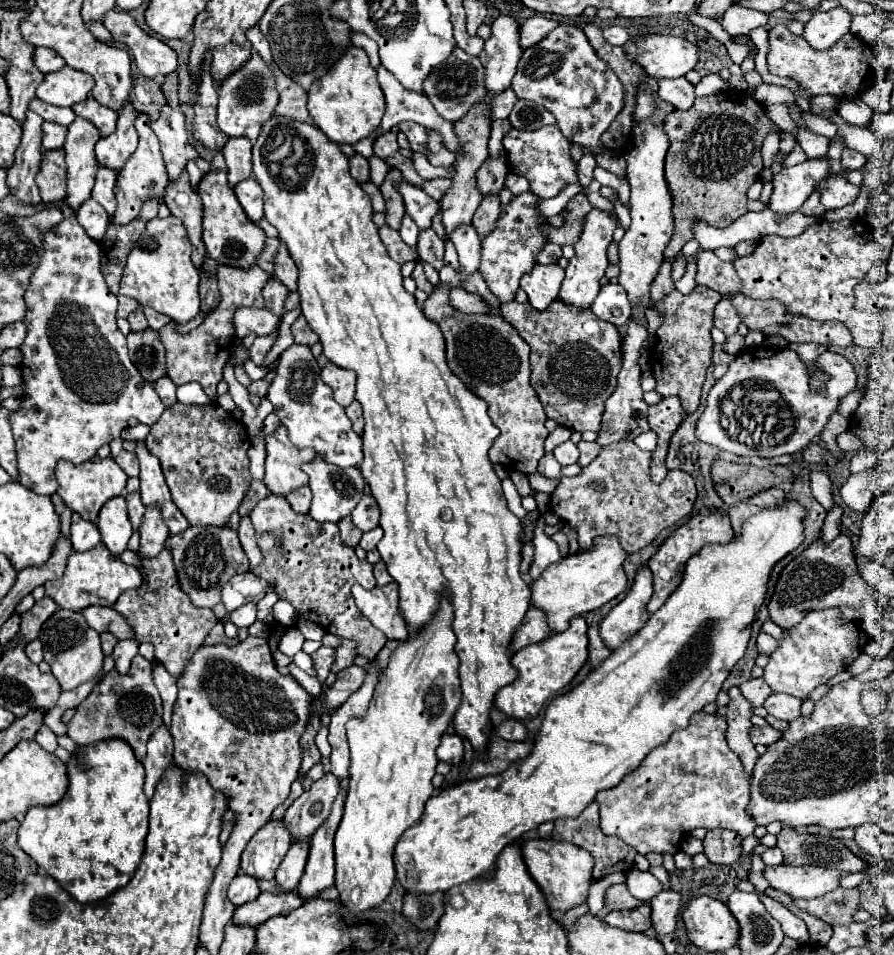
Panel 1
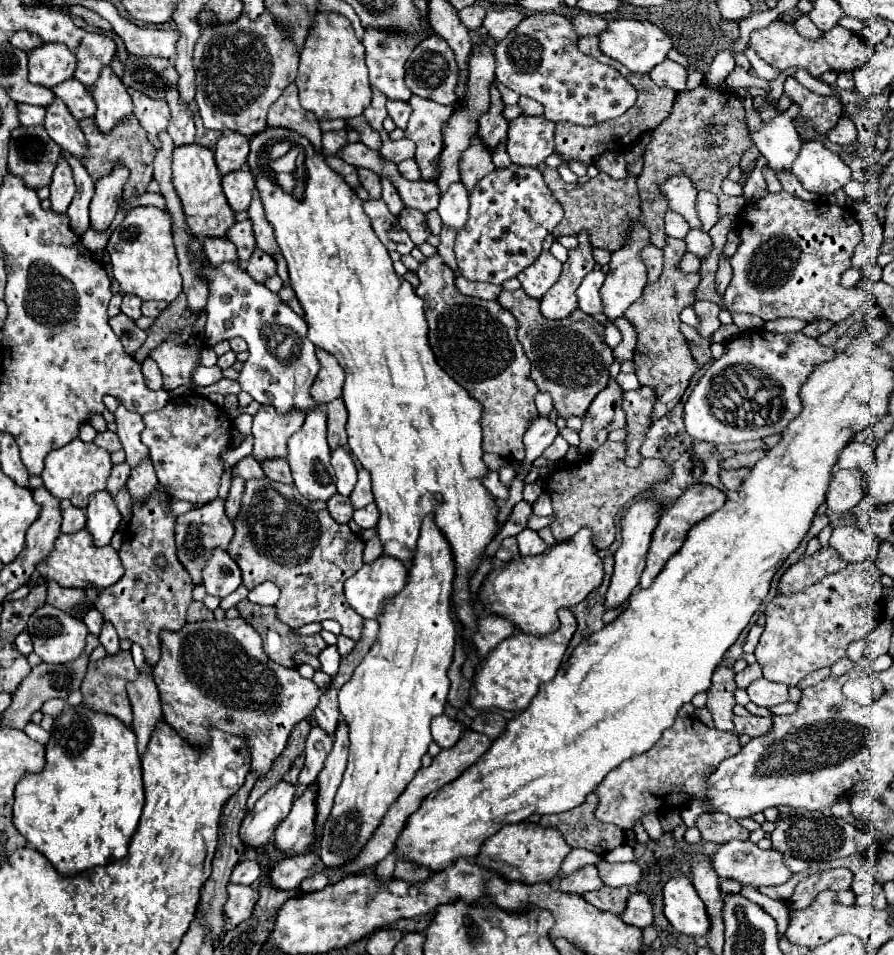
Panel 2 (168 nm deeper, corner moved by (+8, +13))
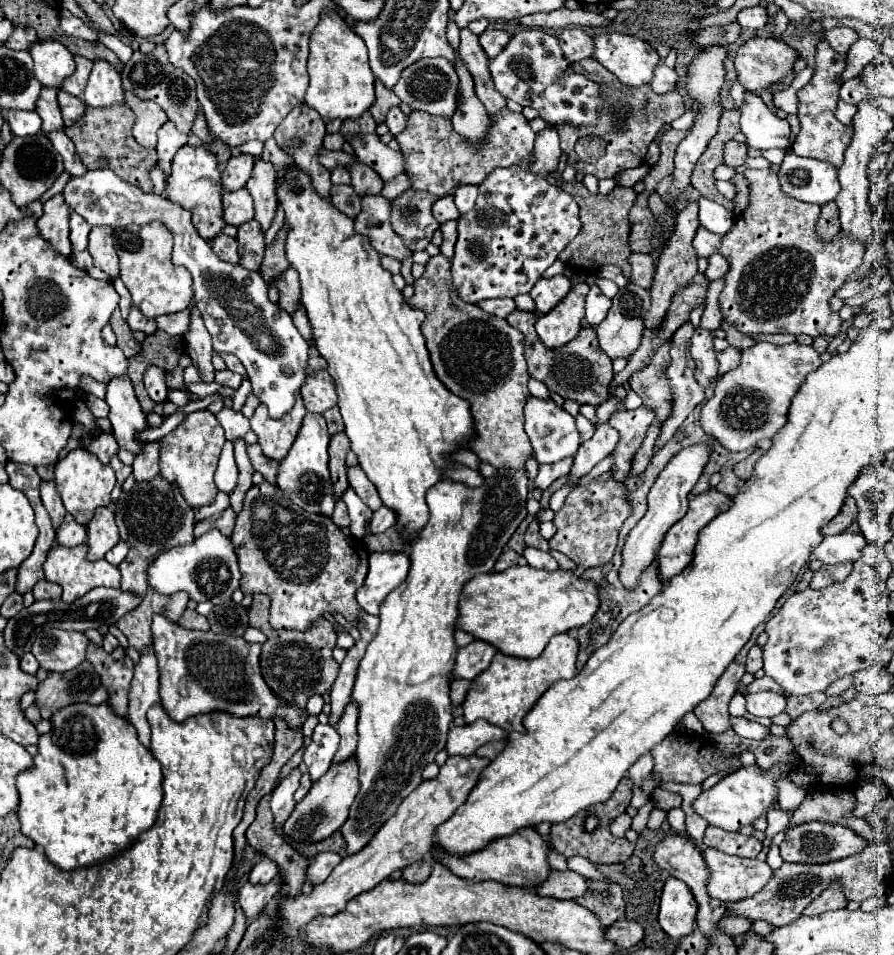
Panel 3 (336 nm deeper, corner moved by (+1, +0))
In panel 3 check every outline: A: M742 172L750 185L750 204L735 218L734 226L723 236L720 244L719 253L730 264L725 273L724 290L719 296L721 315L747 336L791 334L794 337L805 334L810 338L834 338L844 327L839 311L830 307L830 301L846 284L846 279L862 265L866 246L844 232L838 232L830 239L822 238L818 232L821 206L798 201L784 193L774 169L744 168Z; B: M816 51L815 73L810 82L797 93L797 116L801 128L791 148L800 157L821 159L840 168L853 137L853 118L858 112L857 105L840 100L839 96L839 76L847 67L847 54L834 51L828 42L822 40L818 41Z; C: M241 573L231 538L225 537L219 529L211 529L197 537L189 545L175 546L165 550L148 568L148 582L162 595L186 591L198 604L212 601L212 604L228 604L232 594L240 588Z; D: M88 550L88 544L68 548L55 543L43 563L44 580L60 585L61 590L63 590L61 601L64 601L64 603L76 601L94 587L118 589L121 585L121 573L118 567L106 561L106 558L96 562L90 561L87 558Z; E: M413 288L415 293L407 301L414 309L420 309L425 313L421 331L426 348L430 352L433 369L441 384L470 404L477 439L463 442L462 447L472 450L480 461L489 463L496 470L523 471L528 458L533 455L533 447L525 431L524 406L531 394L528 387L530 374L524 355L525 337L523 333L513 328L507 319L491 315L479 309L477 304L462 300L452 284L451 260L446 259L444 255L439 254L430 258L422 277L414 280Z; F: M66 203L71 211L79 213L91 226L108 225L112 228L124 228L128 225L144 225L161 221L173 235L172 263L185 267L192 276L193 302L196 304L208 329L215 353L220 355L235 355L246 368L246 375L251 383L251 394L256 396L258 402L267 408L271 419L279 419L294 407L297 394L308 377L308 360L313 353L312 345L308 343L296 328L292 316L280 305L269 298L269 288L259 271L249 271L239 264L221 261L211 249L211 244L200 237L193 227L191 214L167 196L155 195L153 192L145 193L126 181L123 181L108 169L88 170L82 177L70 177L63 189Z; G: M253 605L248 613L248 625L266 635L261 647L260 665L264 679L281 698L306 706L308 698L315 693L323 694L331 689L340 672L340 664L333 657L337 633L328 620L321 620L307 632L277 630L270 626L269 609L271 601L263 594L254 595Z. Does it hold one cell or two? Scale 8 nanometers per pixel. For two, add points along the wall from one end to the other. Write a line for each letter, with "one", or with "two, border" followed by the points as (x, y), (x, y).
A: one
B: two, border (839, 99), (835, 108), (835, 116), (844, 124), (851, 126)
C: one
D: one
E: one
F: one
G: one

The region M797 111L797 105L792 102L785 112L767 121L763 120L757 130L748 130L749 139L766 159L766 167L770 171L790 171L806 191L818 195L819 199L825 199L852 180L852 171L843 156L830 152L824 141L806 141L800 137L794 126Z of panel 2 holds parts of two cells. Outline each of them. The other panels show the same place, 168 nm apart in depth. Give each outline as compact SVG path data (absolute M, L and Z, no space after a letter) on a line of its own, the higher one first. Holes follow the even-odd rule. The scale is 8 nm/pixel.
M792 102L785 112L763 120L757 130L748 130L749 139L766 159L770 171L790 171L797 159L804 141L794 126L797 111L797 105Z
M803 141L790 173L801 182L806 191L825 199L827 195L842 189L852 180L851 169L843 156L833 154L824 141Z

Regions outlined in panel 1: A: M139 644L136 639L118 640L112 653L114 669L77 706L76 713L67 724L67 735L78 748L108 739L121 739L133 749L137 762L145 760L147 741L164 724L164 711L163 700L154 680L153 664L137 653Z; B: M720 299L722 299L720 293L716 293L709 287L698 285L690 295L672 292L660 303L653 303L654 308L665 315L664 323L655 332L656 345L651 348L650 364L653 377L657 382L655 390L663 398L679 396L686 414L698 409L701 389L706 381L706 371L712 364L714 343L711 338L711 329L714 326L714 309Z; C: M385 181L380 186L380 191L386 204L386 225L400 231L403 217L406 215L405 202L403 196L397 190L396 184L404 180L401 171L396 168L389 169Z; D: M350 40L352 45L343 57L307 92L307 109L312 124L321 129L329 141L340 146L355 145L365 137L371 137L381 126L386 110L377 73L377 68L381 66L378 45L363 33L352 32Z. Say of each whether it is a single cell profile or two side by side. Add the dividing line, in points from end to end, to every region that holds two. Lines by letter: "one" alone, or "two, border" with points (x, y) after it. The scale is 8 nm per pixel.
A: two, border (137, 653), (132, 659), (128, 671), (124, 674), (121, 674), (114, 667)
B: one
C: one
D: two, border (352, 43), (365, 53), (370, 64), (376, 70)

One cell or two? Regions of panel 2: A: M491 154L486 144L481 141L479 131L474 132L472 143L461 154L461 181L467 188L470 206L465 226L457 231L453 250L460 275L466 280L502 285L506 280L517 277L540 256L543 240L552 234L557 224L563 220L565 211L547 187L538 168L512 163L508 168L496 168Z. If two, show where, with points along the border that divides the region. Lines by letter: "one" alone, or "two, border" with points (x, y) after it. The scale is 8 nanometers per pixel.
A: two, border (495, 168), (485, 175), (468, 193)

